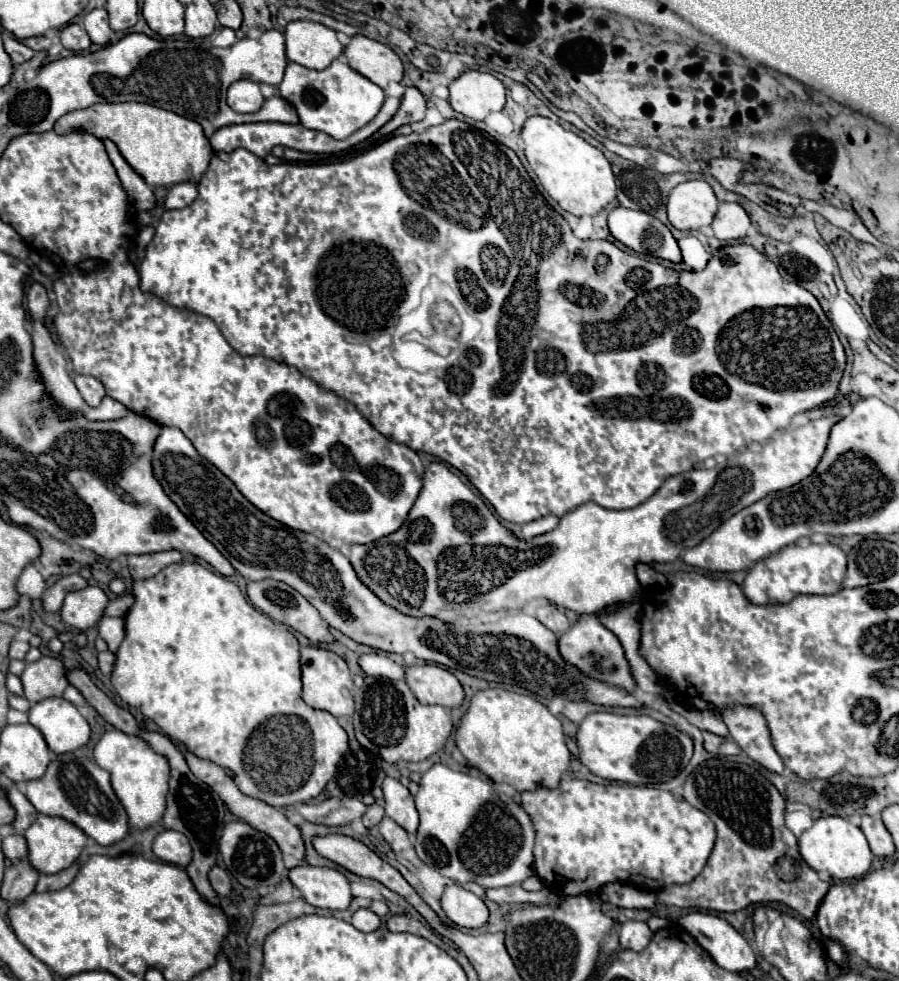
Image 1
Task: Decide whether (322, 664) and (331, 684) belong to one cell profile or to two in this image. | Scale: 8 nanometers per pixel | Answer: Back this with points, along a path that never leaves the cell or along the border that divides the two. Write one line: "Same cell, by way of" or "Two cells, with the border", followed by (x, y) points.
Same cell, by way of (328, 673)

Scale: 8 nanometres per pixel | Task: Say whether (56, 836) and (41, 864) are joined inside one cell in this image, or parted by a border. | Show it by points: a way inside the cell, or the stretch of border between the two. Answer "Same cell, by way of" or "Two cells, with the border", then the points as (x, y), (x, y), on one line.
Same cell, by way of (47, 850)

